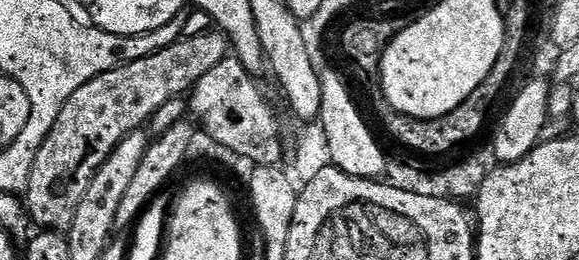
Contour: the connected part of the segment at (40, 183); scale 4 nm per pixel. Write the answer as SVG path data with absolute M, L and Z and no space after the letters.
M222 28L212 31L184 41L177 40L165 52L139 60L136 64L128 65L127 68L121 68L116 72L109 72L101 79L95 80L94 84L85 87L85 90L78 90L69 95L62 112L58 114L53 131L43 141L42 148L38 150L38 156L34 159L34 165L30 168L29 178L34 181L34 191L27 187L24 191L24 201L28 206L30 218L37 226L39 223L39 228L57 233L72 228L77 211L93 183L95 172L105 165L106 160L123 139L145 128L166 102L179 97L193 96L199 84L205 82L205 78L218 71L222 65L234 60L243 61L244 53L239 41L241 38L236 31Z

